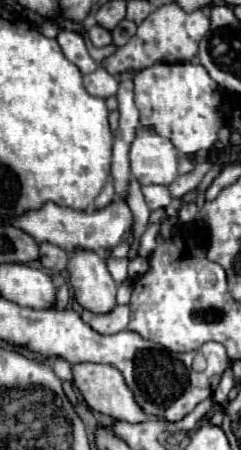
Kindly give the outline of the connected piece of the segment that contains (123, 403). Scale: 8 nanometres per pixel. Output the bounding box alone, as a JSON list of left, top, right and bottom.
[72,363,162,423]

